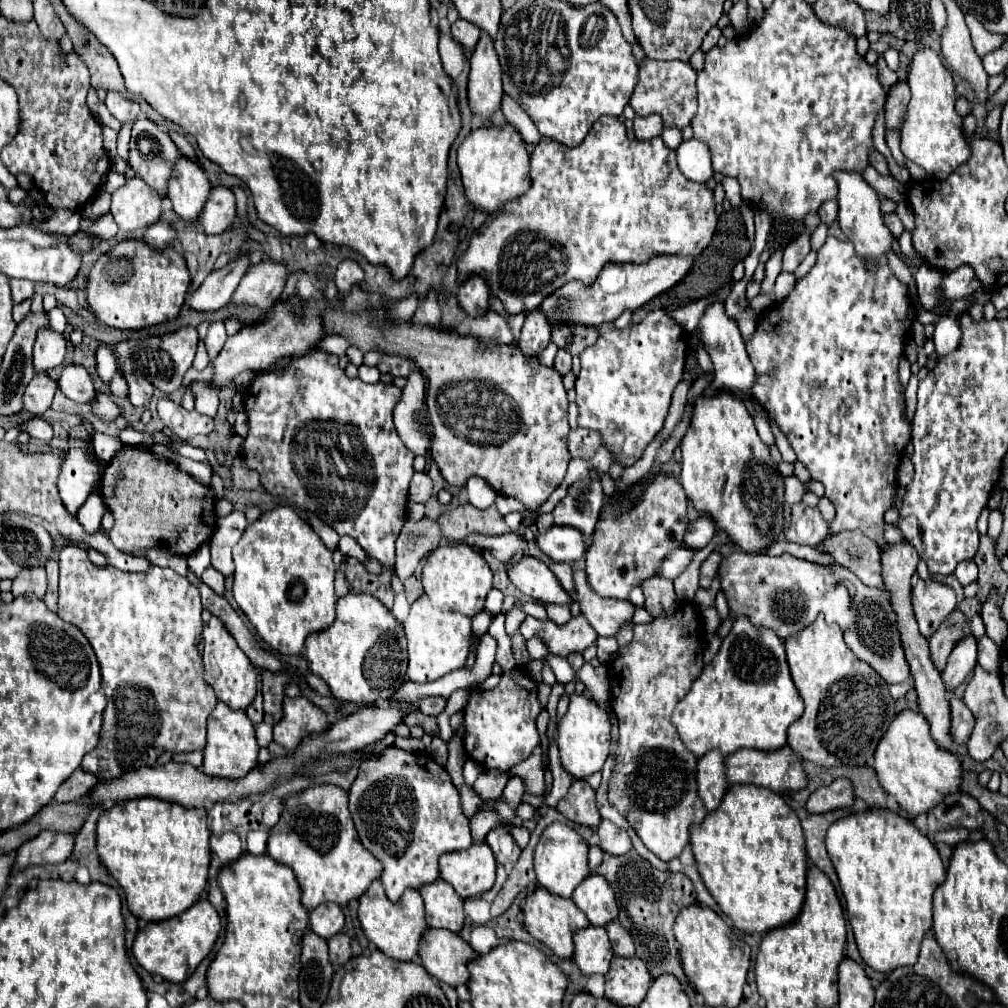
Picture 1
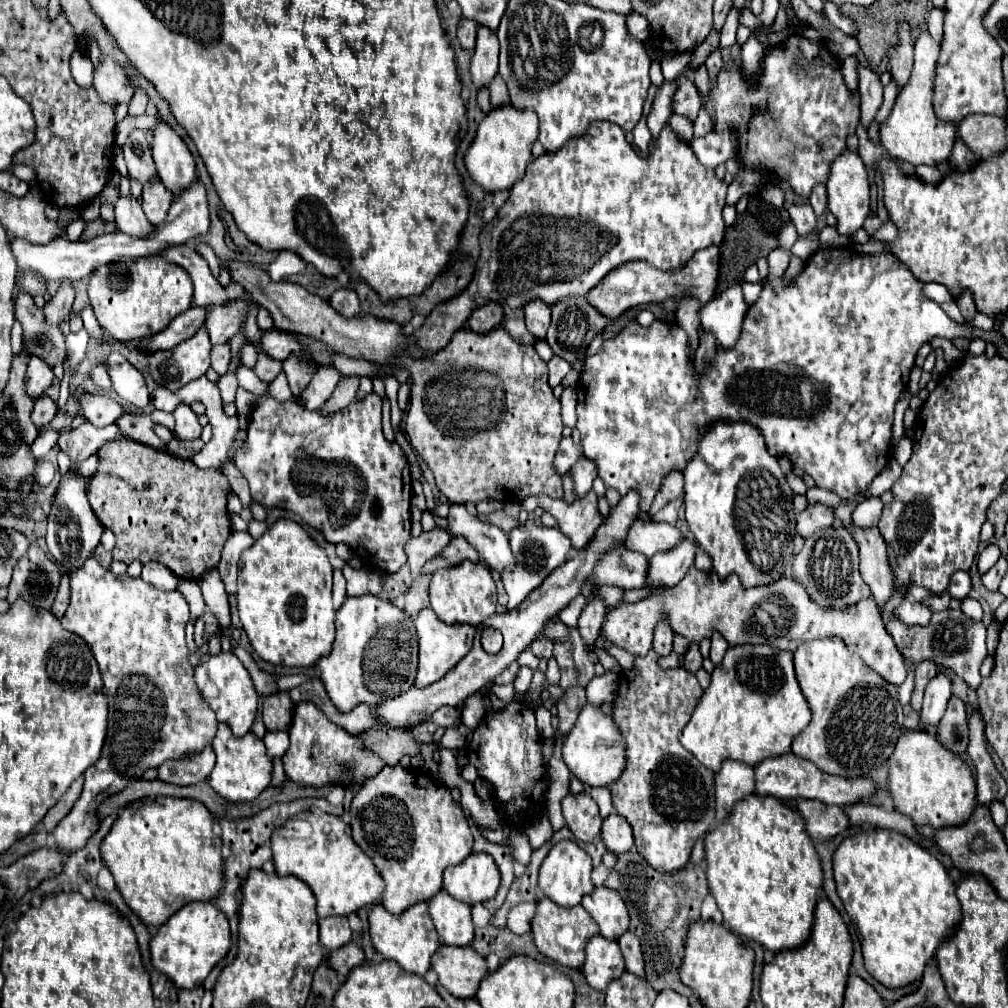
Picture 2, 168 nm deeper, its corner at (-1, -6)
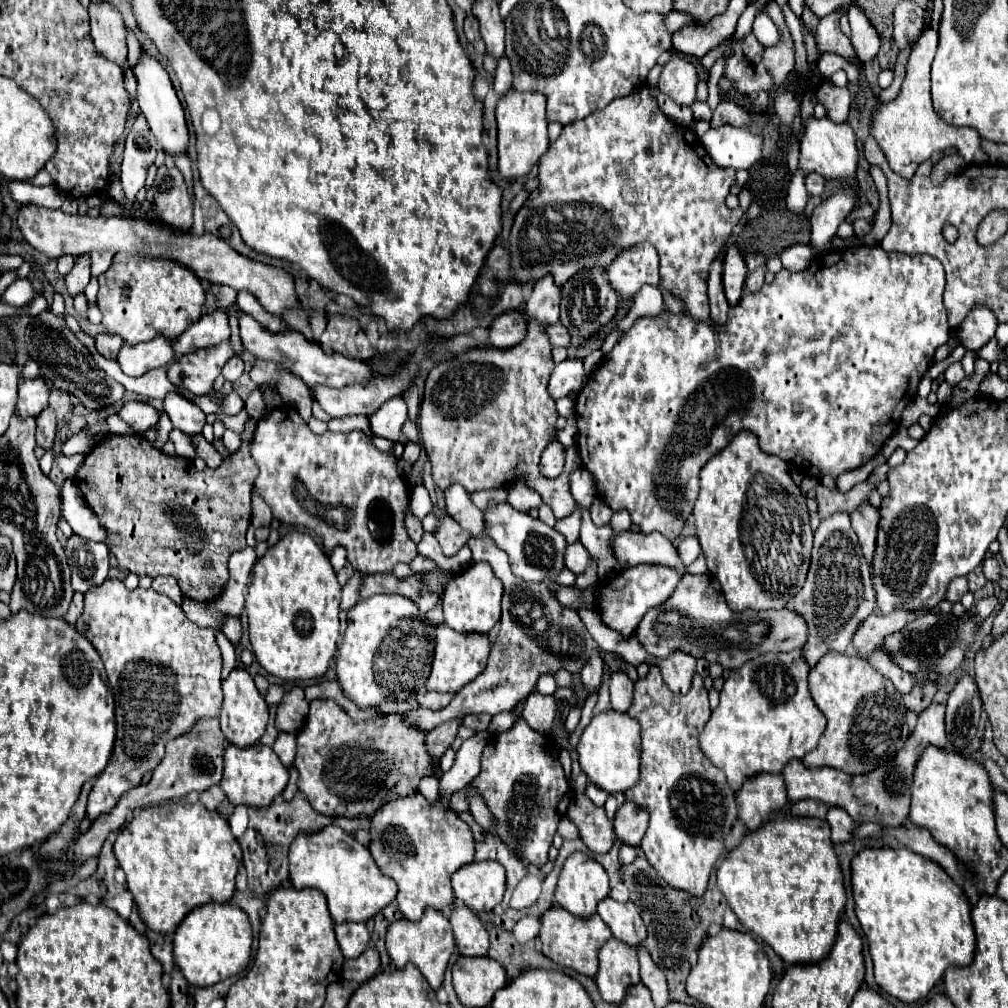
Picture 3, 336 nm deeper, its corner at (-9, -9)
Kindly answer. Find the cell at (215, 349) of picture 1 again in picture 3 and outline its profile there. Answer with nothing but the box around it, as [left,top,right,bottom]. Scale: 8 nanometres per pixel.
[222,355,244,383]

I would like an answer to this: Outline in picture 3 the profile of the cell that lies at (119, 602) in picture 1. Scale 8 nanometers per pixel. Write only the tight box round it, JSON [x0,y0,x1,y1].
[76,579,222,819]

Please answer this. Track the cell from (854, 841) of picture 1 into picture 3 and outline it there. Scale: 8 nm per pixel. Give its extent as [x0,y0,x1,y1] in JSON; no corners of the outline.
[852,847,976,1003]

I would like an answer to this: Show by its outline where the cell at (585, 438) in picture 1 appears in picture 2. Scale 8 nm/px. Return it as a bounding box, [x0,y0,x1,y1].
[554,438,578,474]

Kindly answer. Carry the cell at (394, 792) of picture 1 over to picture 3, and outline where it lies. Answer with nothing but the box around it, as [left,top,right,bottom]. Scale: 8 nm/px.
[370,793,474,921]

